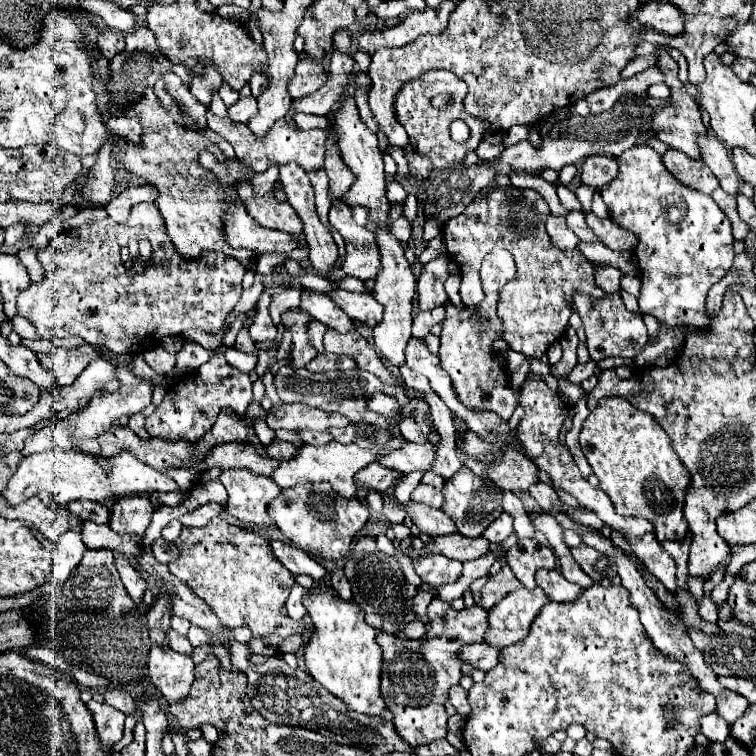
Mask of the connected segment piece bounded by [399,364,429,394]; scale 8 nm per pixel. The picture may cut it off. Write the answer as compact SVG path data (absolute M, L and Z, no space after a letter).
M403 364L403 366L399 366L399 376L403 378L403 382L405 382L409 388L417 390L419 394L425 394L425 390L427 390L427 386L429 386L429 380L425 380L421 374L415 374L411 368L407 368L407 366Z

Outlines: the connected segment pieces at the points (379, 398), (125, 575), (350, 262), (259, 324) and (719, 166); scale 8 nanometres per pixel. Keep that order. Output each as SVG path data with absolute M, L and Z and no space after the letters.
M379 392L377 396L373 396L373 400L369 400L369 408L373 408L375 412L379 412L383 416L393 416L393 414L397 414L399 404L397 404L395 398L385 396L385 394Z
M115 554L115 566L119 570L119 576L121 576L121 582L125 584L129 596L135 600L135 604L139 606L141 612L145 612L145 604L143 604L143 592L147 588L147 582L145 578L141 576L141 572L137 568L131 566L131 562L127 558L123 558L121 554Z
M333 204L329 212L329 220L345 240L347 256L345 256L343 272L359 280L375 278L377 272L381 270L381 264L379 264L379 252L373 232L361 228L353 220L351 208L347 204Z
M263 292L255 306L253 322L249 326L249 334L253 342L269 342L269 340L275 340L277 336L277 328L273 326L271 316L269 316L269 304L271 304L271 296L269 292Z
M699 136L699 148L703 152L703 162L711 168L711 172L719 178L721 188L727 194L737 194L737 172L733 168L729 150L717 140L717 136Z

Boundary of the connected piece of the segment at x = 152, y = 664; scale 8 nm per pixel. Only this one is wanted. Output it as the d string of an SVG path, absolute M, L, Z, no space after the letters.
M153 646L149 652L149 676L169 704L183 700L193 682L193 660L171 648Z

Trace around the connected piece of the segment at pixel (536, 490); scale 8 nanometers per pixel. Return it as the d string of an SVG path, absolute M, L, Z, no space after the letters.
M535 484L535 486L531 486L529 488L529 492L531 492L531 496L537 500L537 504L539 504L539 508L541 510L557 510L557 512L563 512L561 510L561 506L557 506L559 504L559 498L557 498L557 494L555 494L555 490L553 490L553 486L551 484Z

